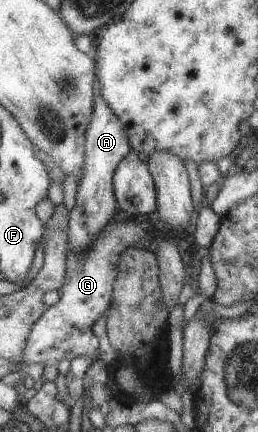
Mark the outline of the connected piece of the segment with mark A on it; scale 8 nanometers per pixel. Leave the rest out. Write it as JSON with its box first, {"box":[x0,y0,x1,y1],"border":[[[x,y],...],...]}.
{"box":[68,75,133,252],"border":[[[96,75],[93,113],[86,131],[84,176],[78,185],[76,206],[70,211],[68,223],[69,252],[85,249],[99,237],[103,228],[112,219],[118,218],[115,215],[118,211],[118,201],[114,194],[114,173],[119,162],[131,151],[133,147],[129,143],[125,124],[108,107]]]}

